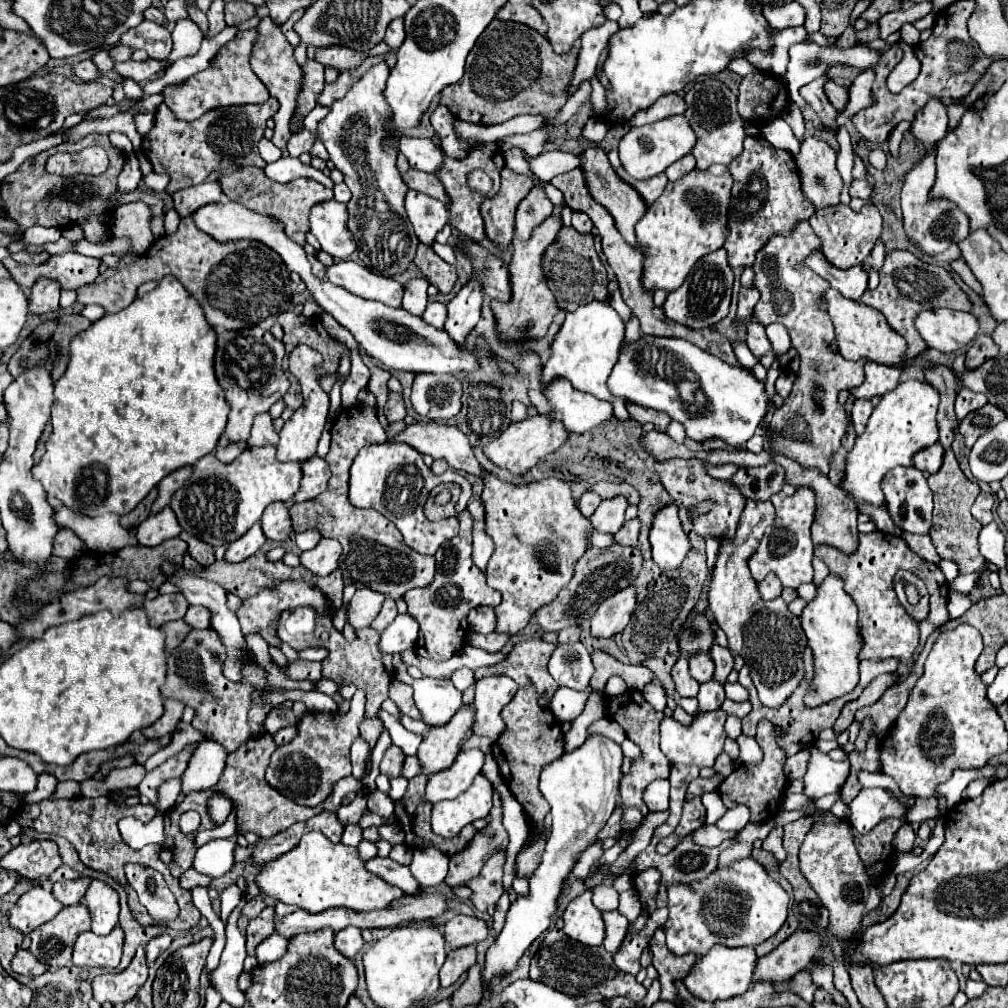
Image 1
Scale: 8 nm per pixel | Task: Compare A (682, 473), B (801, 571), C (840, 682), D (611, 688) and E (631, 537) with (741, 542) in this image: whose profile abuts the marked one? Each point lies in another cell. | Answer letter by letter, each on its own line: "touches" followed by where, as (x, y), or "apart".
A: touches (736, 525)
B: touches (760, 541)
C: touches (803, 630)
D: apart
E: apart

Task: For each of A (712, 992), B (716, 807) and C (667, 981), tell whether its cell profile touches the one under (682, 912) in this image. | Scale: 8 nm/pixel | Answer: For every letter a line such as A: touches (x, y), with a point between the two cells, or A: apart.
A: touches (726, 946)
B: apart
C: touches (671, 951)

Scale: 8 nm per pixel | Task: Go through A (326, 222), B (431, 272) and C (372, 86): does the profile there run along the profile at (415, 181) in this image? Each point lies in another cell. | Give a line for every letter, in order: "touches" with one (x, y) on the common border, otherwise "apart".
A: apart
B: apart
C: touches (404, 182)

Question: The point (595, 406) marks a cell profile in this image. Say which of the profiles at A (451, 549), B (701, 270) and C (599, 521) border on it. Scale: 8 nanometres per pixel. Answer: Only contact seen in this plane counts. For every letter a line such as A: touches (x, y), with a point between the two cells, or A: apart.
A: apart
B: apart
C: apart

